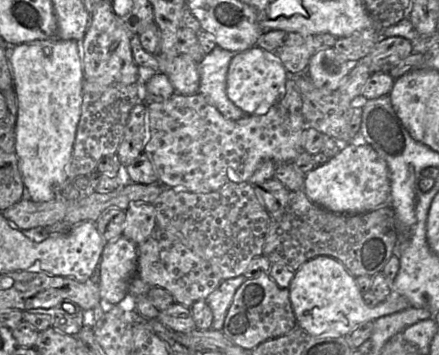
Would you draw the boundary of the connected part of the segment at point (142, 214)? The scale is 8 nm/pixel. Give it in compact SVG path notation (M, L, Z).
M137 203L125 211L122 235L139 246L157 229L156 210L152 203Z

